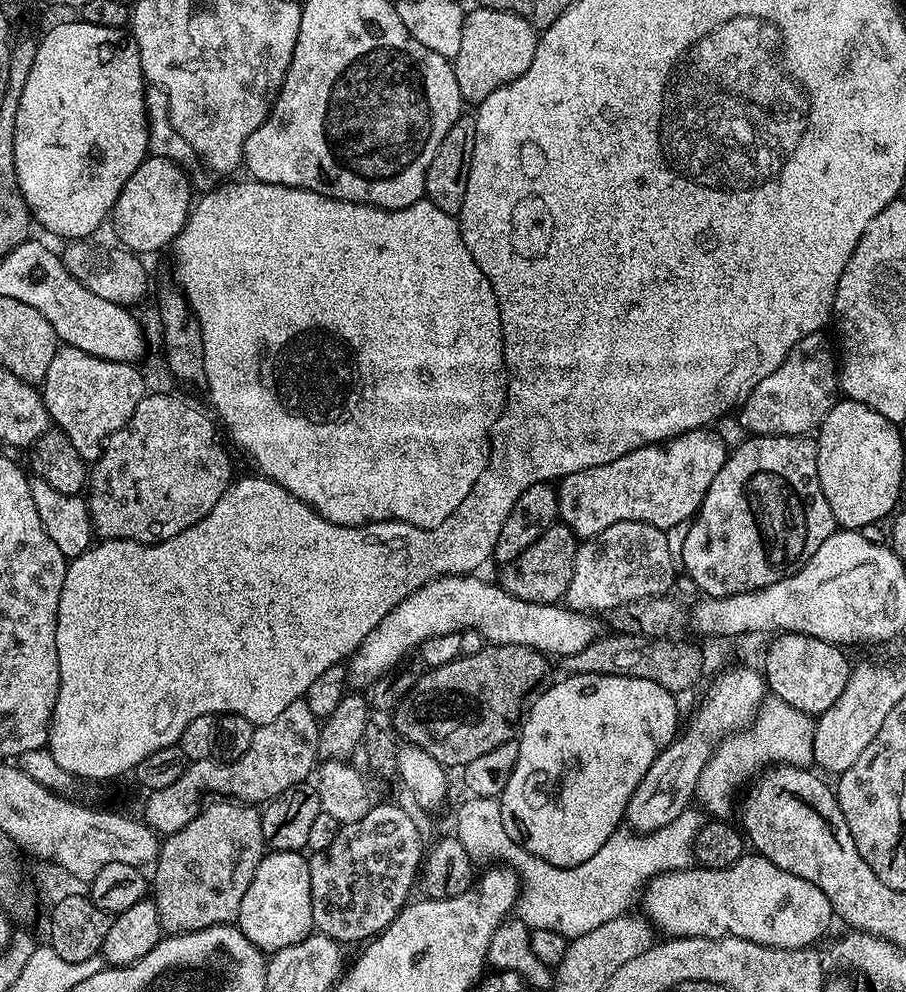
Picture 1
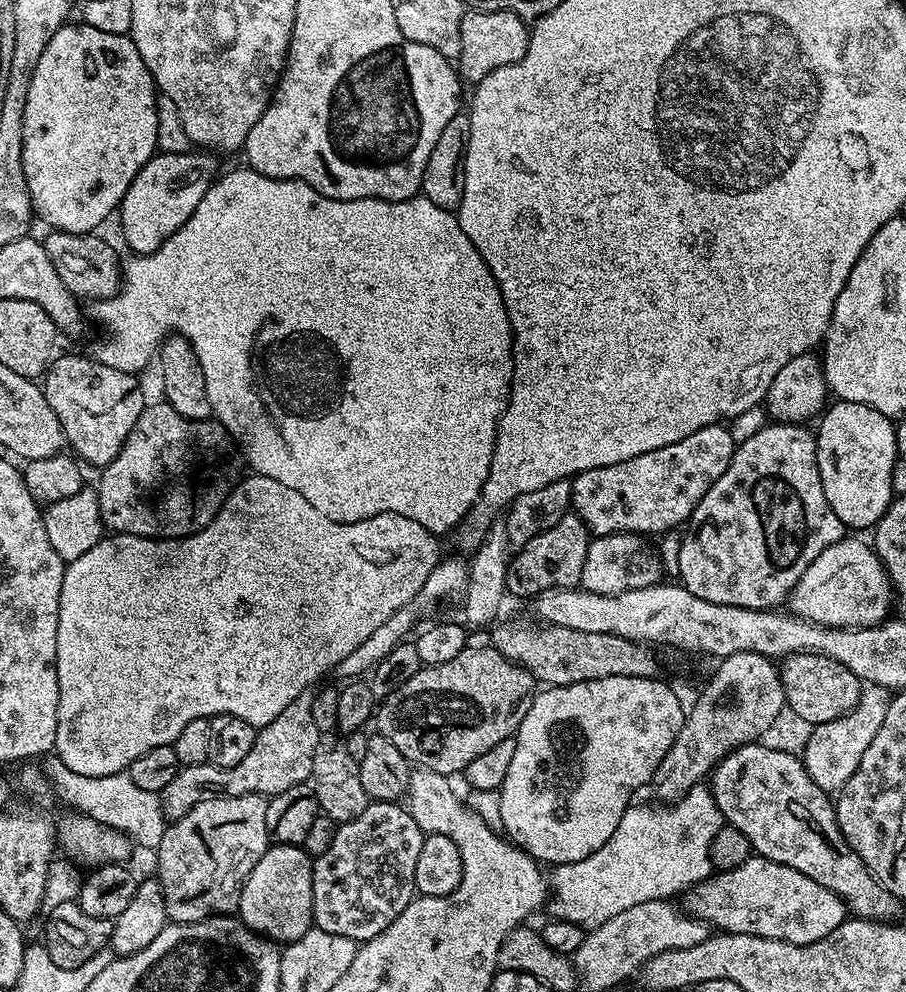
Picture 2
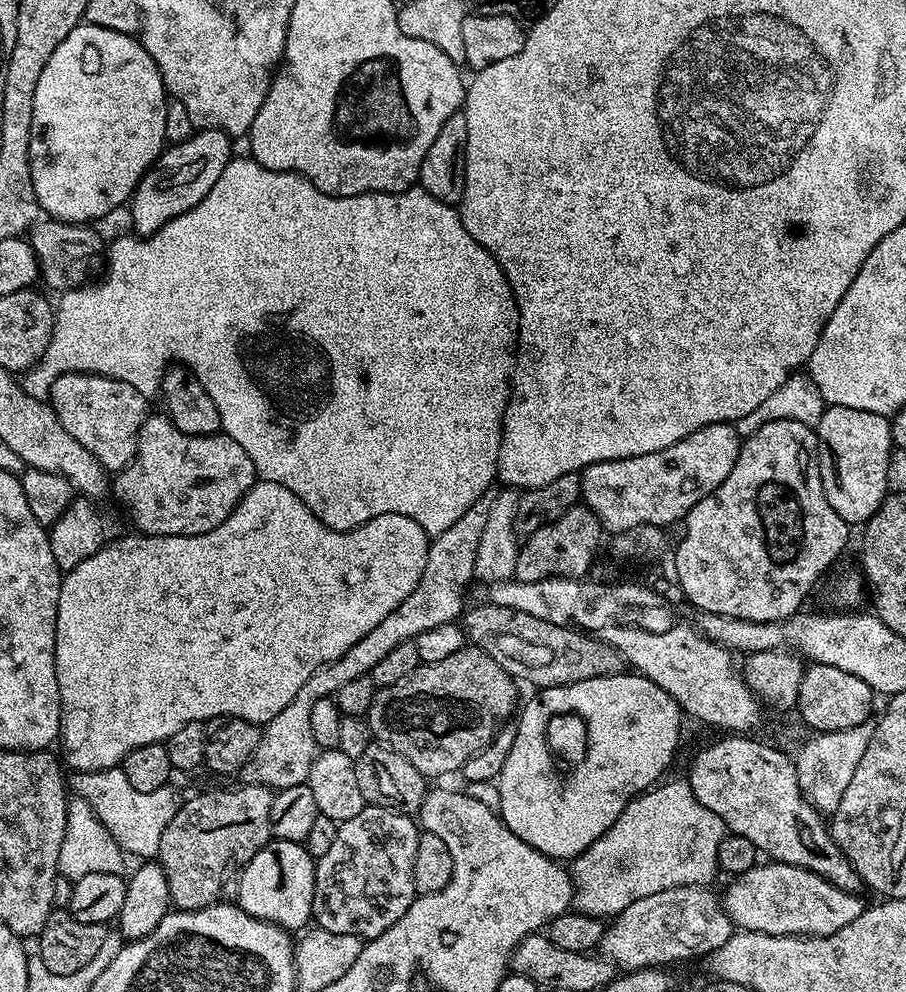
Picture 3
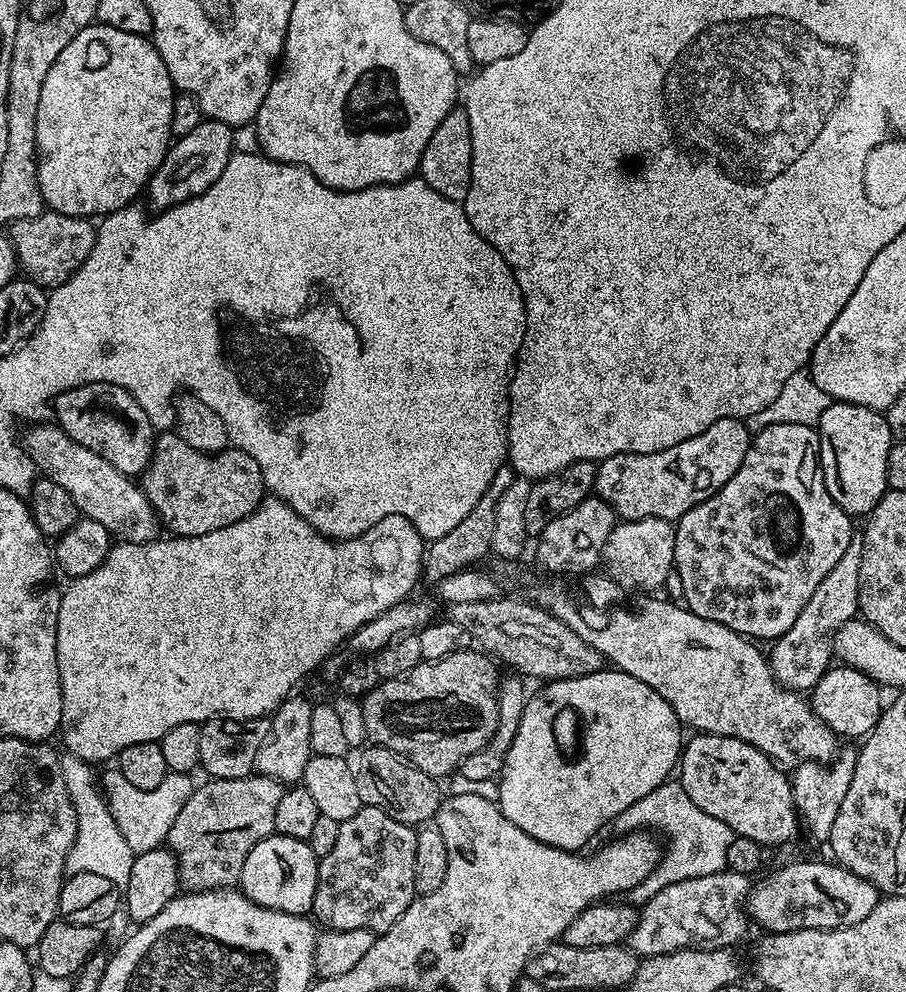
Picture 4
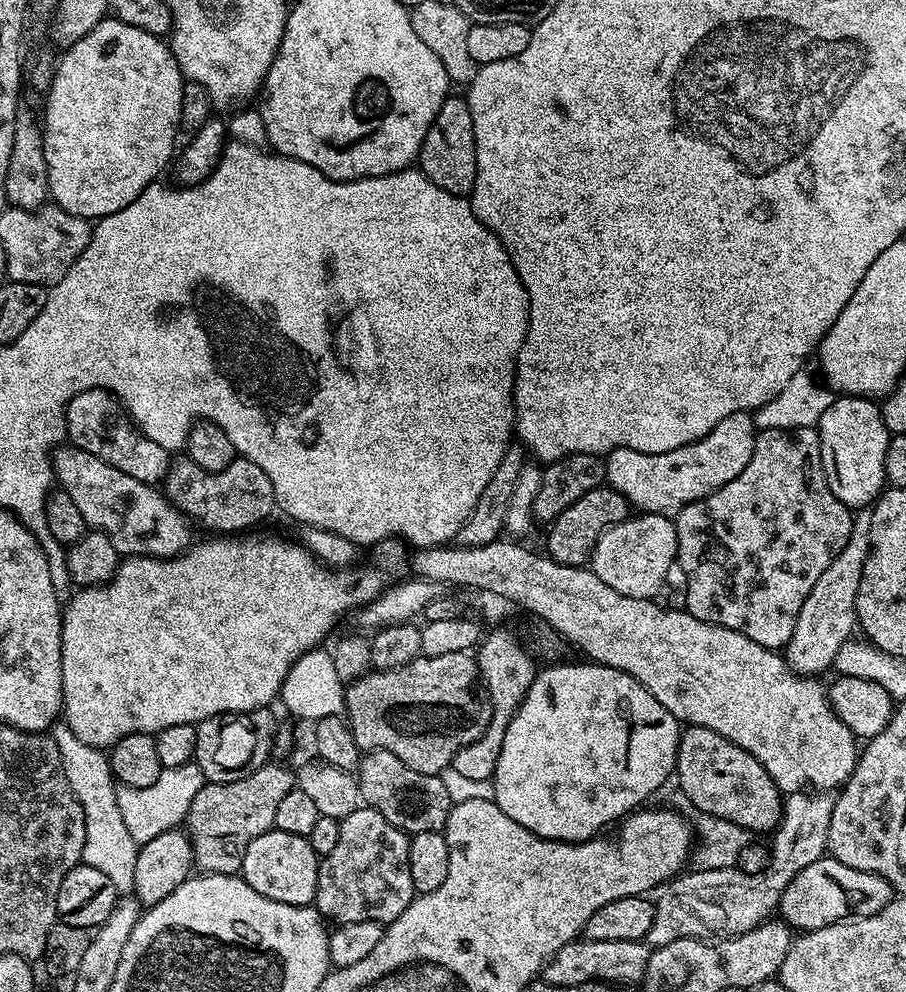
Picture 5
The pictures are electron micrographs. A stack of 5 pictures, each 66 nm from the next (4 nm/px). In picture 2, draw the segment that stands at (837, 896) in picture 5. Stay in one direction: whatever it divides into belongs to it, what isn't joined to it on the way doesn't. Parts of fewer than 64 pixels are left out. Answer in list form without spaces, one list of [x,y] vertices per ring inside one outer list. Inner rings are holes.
[[[752,854],[740,866],[725,872],[717,871],[700,881],[695,887],[683,893],[683,911],[688,915],[703,920],[705,924],[724,934],[750,934],[758,938],[781,940],[791,944],[809,944],[826,938],[846,918],[844,903],[826,886],[818,886],[814,878],[806,878],[806,874],[798,874],[798,870],[790,870],[790,866],[782,866],[764,856]]]

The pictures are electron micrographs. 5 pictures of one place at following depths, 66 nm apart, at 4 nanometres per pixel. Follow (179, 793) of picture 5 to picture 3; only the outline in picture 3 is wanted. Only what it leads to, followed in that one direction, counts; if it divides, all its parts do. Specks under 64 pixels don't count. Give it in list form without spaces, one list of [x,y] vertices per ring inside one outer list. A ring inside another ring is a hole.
[[[120,766],[103,768],[97,772],[73,771],[70,776],[70,784],[73,789],[76,787],[75,791],[96,809],[97,818],[110,830],[110,834],[120,843],[121,848],[129,857],[144,856],[140,858],[152,858],[156,856],[158,842],[162,842],[162,833],[165,832],[166,826],[170,826],[170,818],[174,818],[178,807],[175,787],[169,786],[158,790],[150,790],[149,792],[134,790],[134,786],[130,786],[130,782],[126,778],[123,767]]]

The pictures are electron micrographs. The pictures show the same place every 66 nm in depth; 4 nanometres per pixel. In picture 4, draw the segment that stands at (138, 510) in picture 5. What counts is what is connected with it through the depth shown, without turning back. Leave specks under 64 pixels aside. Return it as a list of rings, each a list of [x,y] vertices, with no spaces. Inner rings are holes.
[[[36,422],[29,428],[32,429],[28,433],[23,433],[22,443],[36,464],[37,473],[58,482],[58,486],[74,498],[74,506],[78,506],[83,519],[106,526],[108,535],[120,542],[145,544],[161,535],[162,525],[154,506],[150,506],[143,487],[133,477],[122,474],[122,470],[114,470],[114,466],[94,454],[94,450],[78,446],[78,442],[55,423]]]

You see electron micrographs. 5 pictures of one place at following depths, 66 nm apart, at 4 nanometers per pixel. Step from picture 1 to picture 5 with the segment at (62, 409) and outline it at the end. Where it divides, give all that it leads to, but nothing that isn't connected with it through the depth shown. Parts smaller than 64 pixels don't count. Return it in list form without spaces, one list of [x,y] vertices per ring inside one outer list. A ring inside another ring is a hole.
[[[91,388],[78,394],[64,409],[64,417],[68,431],[66,440],[71,447],[86,450],[86,454],[94,454],[94,458],[102,458],[102,462],[110,462],[114,470],[122,470],[122,474],[130,474],[130,478],[138,478],[138,482],[156,486],[163,481],[170,467],[170,453],[162,446],[158,446],[158,442],[146,438],[144,433],[137,429],[129,420],[128,413],[120,405],[120,401],[111,392],[107,392],[104,388]]]

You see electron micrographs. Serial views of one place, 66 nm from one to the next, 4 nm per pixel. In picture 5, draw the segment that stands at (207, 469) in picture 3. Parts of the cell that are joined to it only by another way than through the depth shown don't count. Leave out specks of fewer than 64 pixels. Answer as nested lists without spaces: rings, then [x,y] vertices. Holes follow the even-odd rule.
[[[181,458],[177,464],[175,461],[169,467],[162,481],[162,491],[171,500],[172,505],[183,516],[187,516],[193,525],[199,526],[201,524],[204,528],[213,528],[216,531],[213,533],[216,534],[247,533],[244,532],[247,528],[262,523],[271,512],[277,511],[276,495],[274,494],[274,486],[270,486],[270,478],[266,478],[262,466],[243,458],[237,458],[234,462],[230,462],[230,466],[226,466],[226,470],[218,470],[217,472],[207,472],[202,470],[202,466],[198,466],[193,460]]]

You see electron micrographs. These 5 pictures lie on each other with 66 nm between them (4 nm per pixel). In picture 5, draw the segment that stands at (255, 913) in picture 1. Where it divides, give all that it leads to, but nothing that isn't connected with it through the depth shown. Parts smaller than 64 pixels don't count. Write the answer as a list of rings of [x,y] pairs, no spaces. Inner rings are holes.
[[[273,830],[250,842],[250,846],[246,849],[246,858],[242,858],[240,872],[244,881],[254,886],[258,894],[274,902],[302,906],[311,905],[316,899],[319,869],[318,857],[314,854],[307,836]]]

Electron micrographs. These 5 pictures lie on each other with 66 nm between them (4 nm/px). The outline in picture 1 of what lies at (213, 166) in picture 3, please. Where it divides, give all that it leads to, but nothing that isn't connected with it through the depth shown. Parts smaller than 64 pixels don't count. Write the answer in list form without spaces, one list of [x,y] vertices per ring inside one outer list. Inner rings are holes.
[[[151,155],[145,157],[138,169],[130,174],[110,217],[114,234],[119,239],[117,241],[128,251],[147,256],[175,241],[184,228],[194,198],[185,172],[181,165]]]

